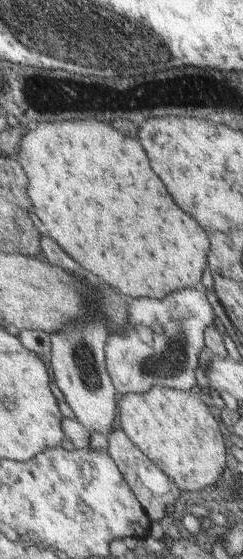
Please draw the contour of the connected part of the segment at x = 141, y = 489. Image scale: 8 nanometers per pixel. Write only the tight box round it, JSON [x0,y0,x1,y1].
[108,427,180,523]

